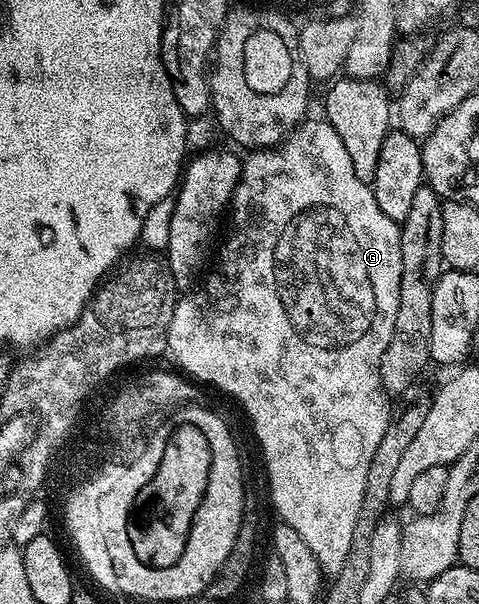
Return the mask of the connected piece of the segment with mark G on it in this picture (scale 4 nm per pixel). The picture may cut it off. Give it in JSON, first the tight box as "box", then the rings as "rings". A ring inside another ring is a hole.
{"box":[168,118,402,578],"rings":[[[323,118],[311,120],[305,119],[299,126],[288,135],[281,144],[277,144],[275,148],[258,148],[249,151],[243,157],[240,166],[240,181],[236,184],[236,189],[232,195],[232,203],[230,205],[232,212],[232,224],[236,229],[228,236],[228,241],[220,248],[220,272],[216,272],[204,284],[204,292],[193,291],[191,294],[184,294],[177,299],[176,309],[170,318],[170,326],[168,327],[168,349],[173,358],[185,368],[183,371],[187,373],[193,381],[201,380],[204,384],[213,384],[216,388],[221,388],[224,392],[229,392],[236,400],[241,400],[244,403],[244,408],[248,411],[250,419],[250,427],[256,431],[256,443],[258,445],[259,454],[266,454],[268,462],[273,467],[273,486],[270,487],[270,494],[273,498],[273,506],[276,507],[276,512],[280,515],[279,519],[285,524],[289,524],[294,530],[298,530],[302,542],[306,542],[306,546],[310,546],[310,550],[318,558],[318,566],[324,571],[325,577],[331,578],[338,574],[338,570],[342,570],[342,566],[346,563],[346,554],[350,554],[350,542],[354,542],[354,522],[358,522],[358,510],[362,510],[362,494],[366,494],[366,474],[370,471],[370,458],[374,458],[374,450],[378,450],[378,442],[382,442],[382,434],[386,434],[386,426],[392,420],[394,408],[391,408],[390,397],[384,391],[380,382],[380,359],[382,354],[386,354],[386,346],[390,346],[390,337],[394,335],[394,318],[398,318],[398,290],[402,282],[402,246],[400,245],[400,224],[395,220],[386,218],[386,214],[382,214],[381,208],[378,207],[378,202],[374,198],[371,187],[362,182],[362,178],[358,178],[358,174],[354,174],[354,166],[350,163],[350,153],[346,150],[346,145],[342,143],[342,138],[338,138],[338,130],[334,130],[334,126],[330,126],[330,122]]]}

